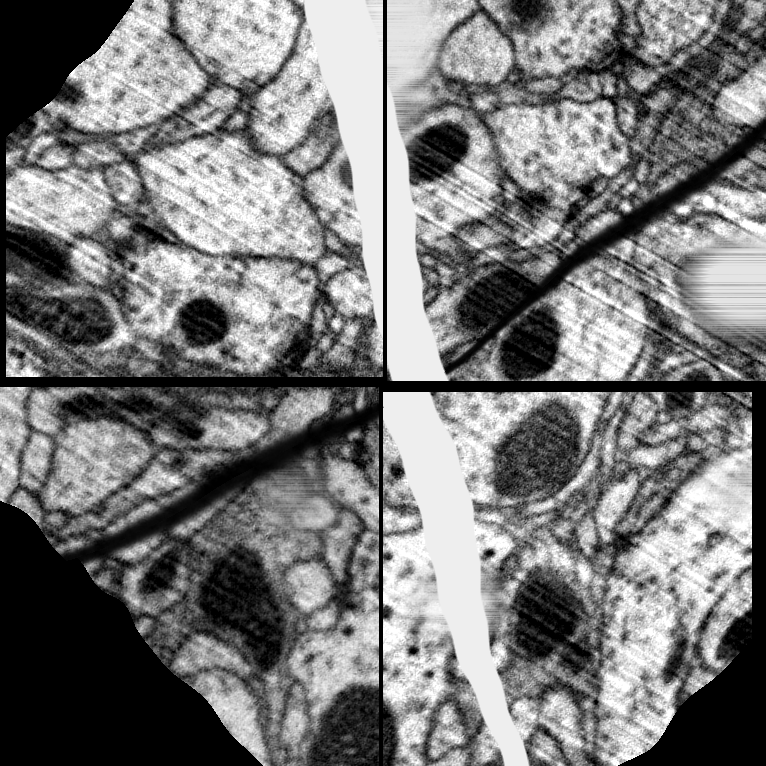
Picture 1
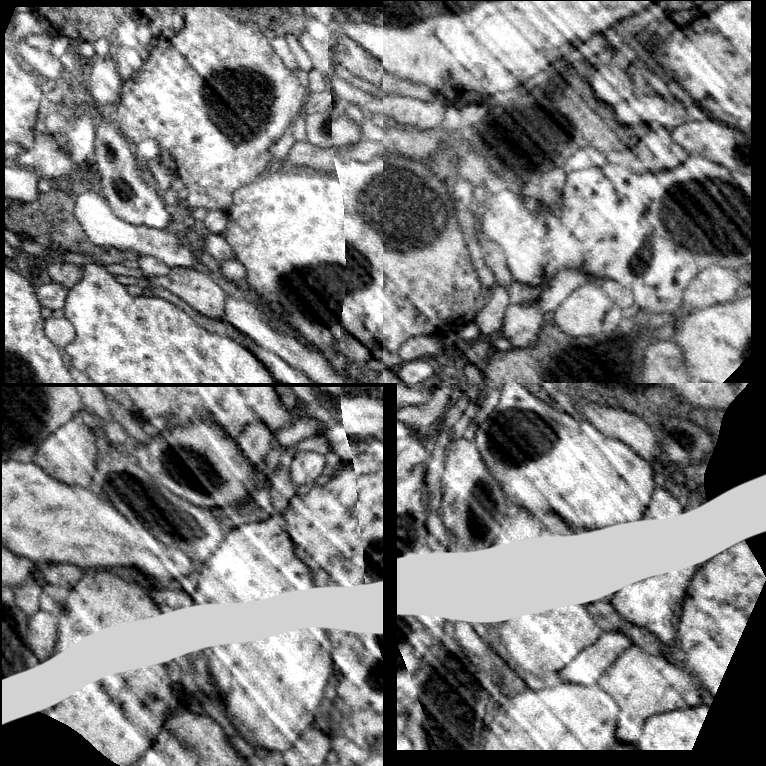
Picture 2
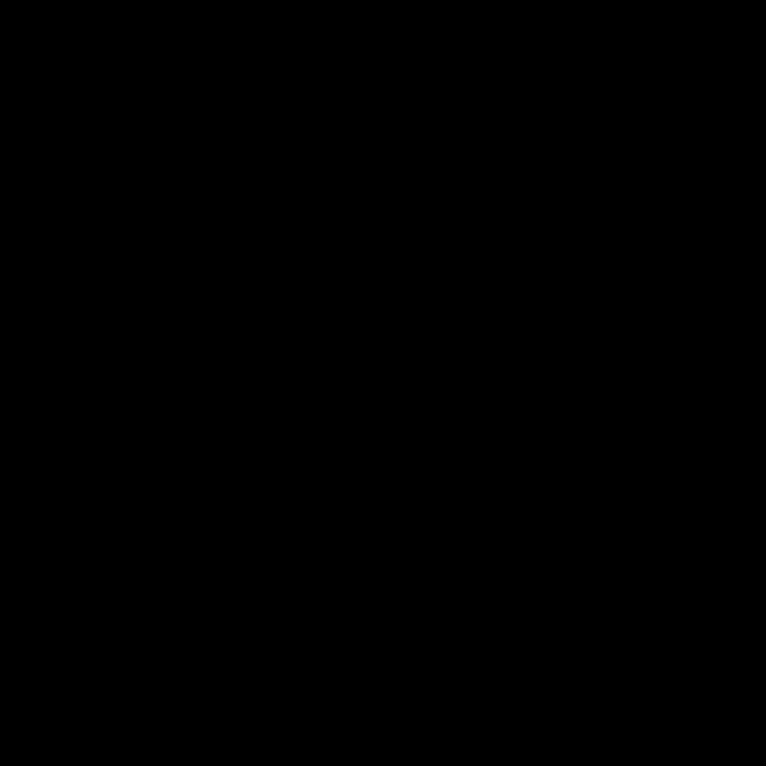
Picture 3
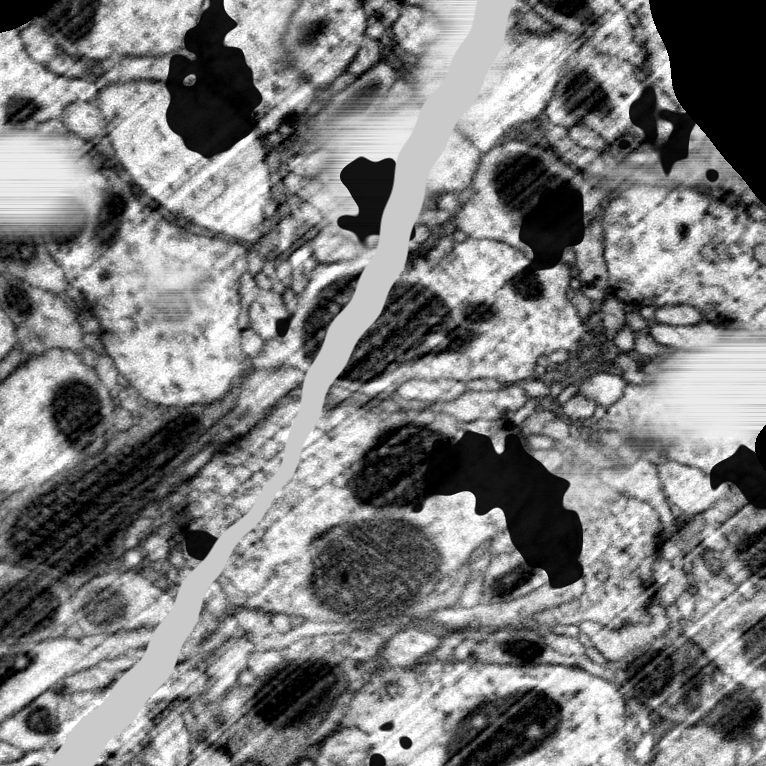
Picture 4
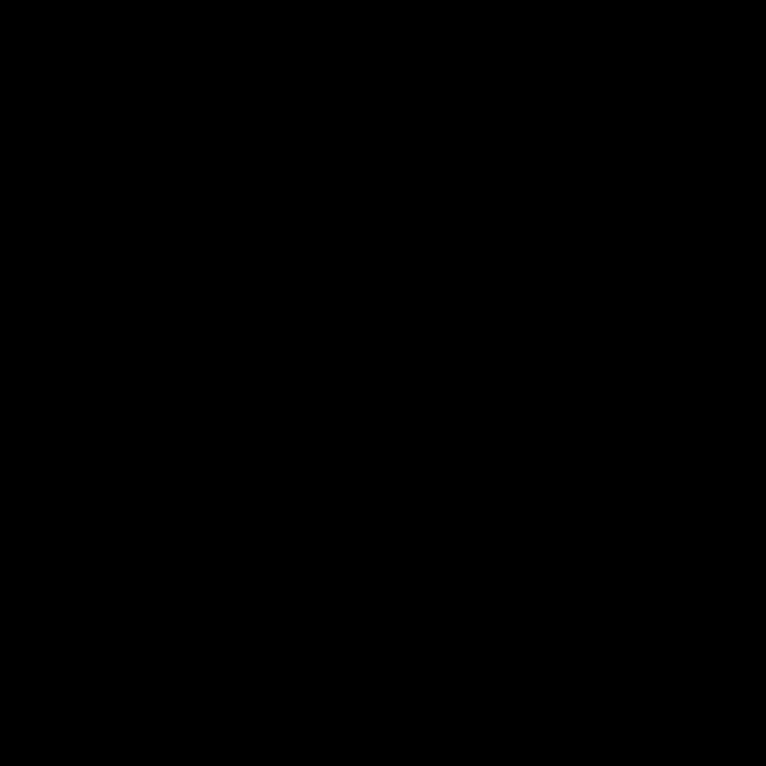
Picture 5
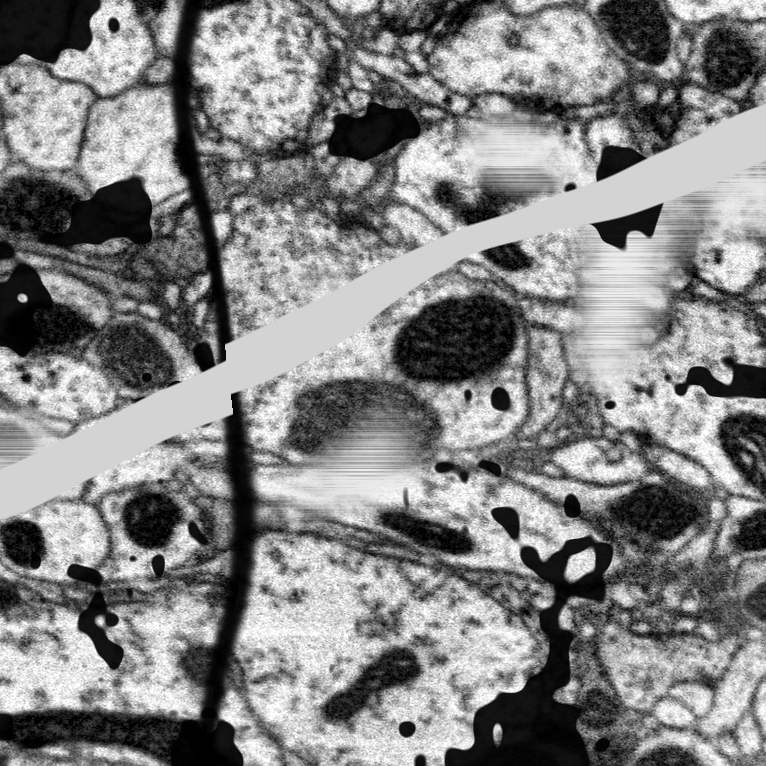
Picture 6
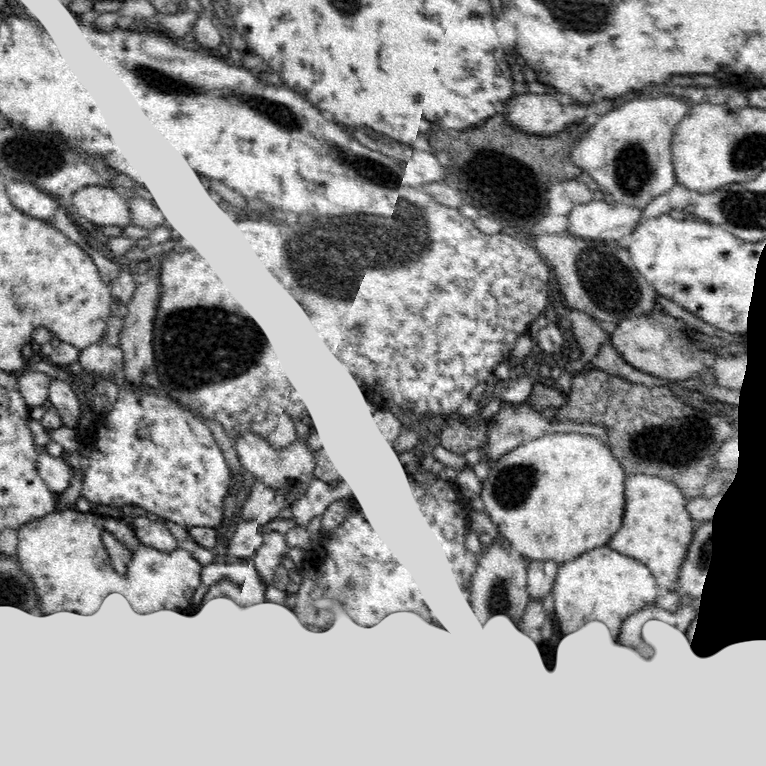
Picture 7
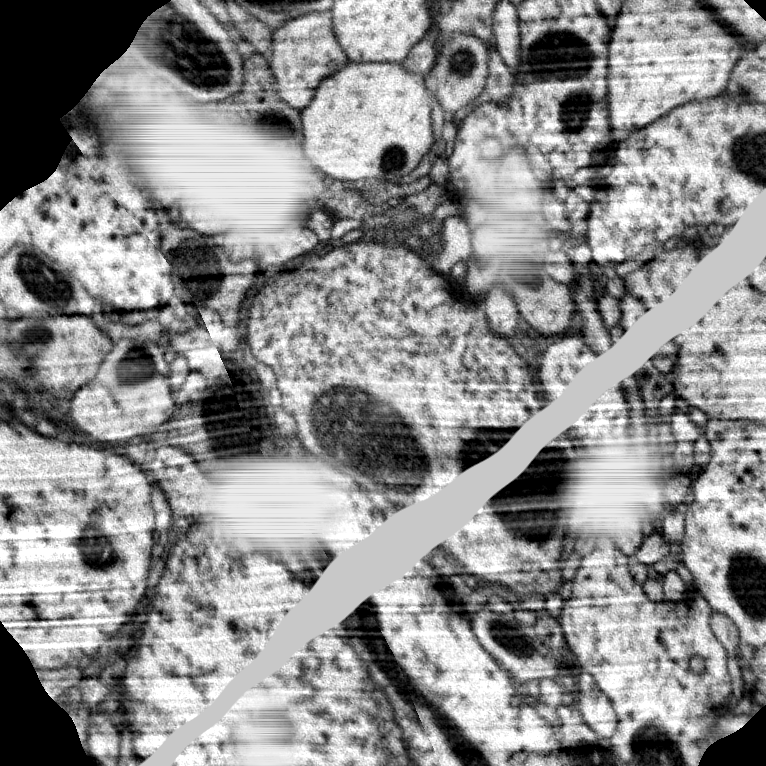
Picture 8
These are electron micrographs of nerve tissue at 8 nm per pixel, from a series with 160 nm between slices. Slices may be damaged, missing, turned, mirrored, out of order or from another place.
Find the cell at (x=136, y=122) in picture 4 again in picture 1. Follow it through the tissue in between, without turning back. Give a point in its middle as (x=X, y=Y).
(x=219, y=192)

